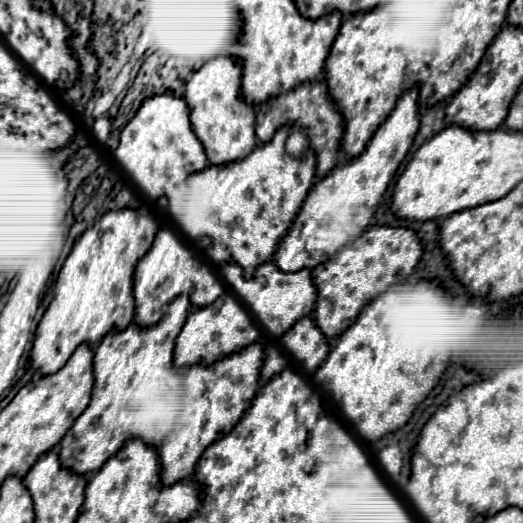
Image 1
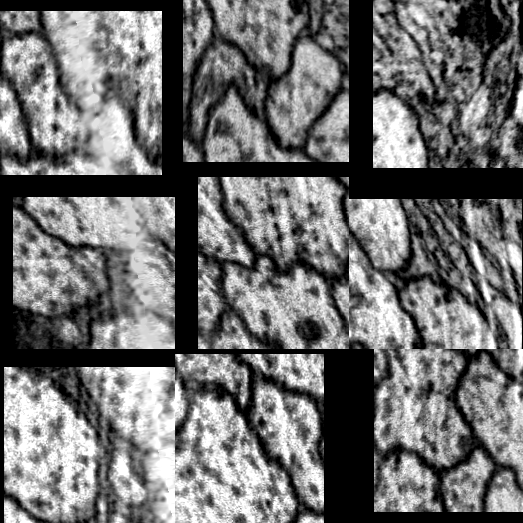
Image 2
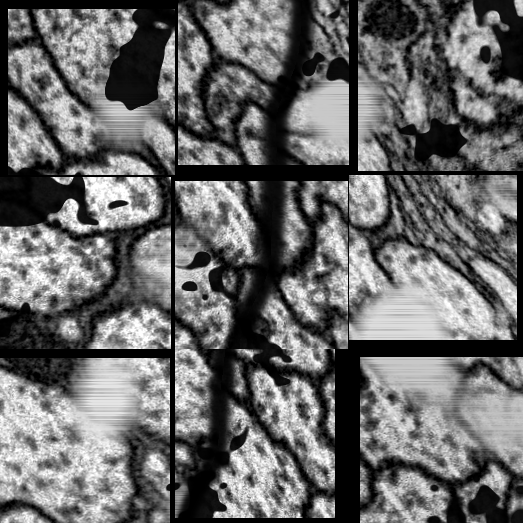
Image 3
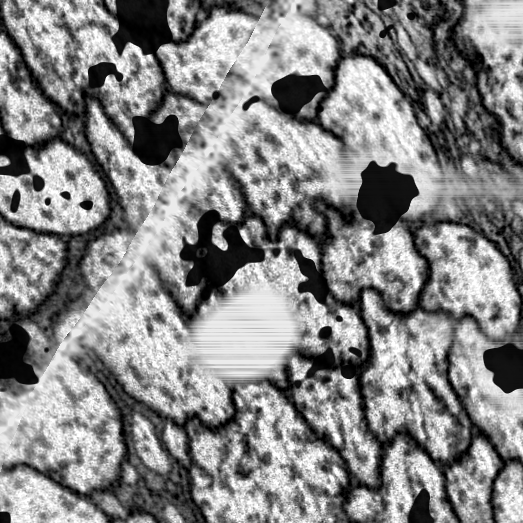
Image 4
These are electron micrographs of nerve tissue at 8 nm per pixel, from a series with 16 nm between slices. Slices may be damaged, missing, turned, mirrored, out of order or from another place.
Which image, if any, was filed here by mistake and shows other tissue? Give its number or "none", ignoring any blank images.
none

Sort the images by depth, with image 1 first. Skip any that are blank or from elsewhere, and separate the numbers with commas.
1, 4, 2, 3

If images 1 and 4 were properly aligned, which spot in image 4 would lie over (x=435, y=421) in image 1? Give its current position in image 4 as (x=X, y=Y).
(x=95, y=384)

